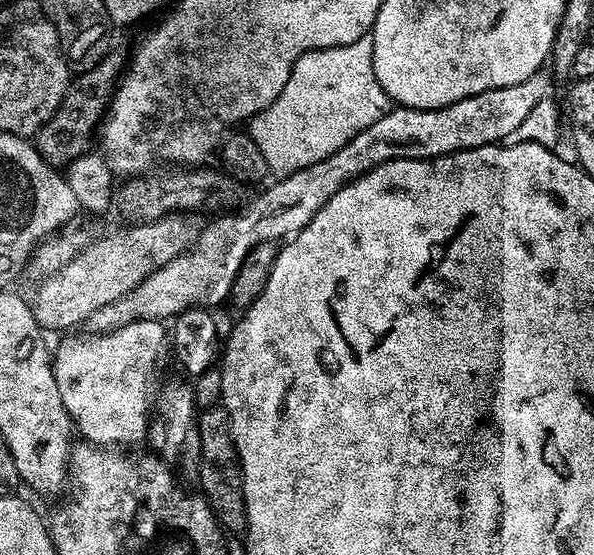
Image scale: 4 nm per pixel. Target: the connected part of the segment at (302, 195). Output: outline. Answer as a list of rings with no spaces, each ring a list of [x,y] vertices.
[[[542,69],[531,73],[531,77],[519,85],[507,85],[503,89],[484,91],[475,97],[455,101],[455,105],[447,105],[439,109],[394,106],[386,111],[383,117],[379,117],[379,121],[375,121],[375,125],[367,125],[367,129],[360,131],[343,149],[339,149],[323,162],[311,165],[303,171],[296,171],[294,175],[278,178],[277,184],[267,188],[246,211],[239,215],[233,215],[230,219],[217,219],[210,227],[203,227],[197,236],[196,243],[175,261],[168,262],[163,269],[159,269],[151,277],[144,279],[127,297],[120,298],[119,301],[112,302],[111,305],[105,305],[99,313],[93,313],[87,324],[88,330],[93,330],[93,333],[108,333],[123,325],[131,325],[140,319],[169,321],[183,314],[184,311],[189,311],[192,307],[217,309],[221,302],[224,304],[228,300],[229,290],[235,281],[235,273],[239,273],[239,265],[243,265],[243,257],[247,257],[247,253],[251,253],[251,249],[255,249],[255,245],[285,241],[299,234],[313,220],[315,213],[319,213],[319,209],[323,209],[323,205],[327,205],[327,201],[331,201],[331,197],[335,197],[335,193],[339,193],[339,189],[343,189],[354,179],[358,179],[361,175],[367,174],[371,169],[375,169],[387,161],[434,159],[440,155],[449,155],[453,151],[466,151],[492,143],[501,145],[504,138],[526,120],[531,109],[538,105],[539,101],[550,98],[554,94],[552,92],[553,79],[555,80],[555,75],[552,70]]]

